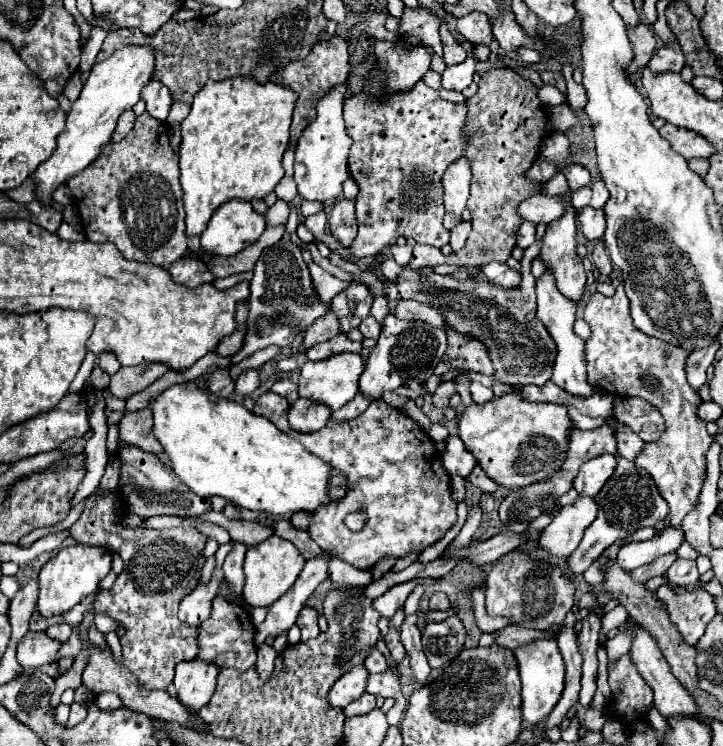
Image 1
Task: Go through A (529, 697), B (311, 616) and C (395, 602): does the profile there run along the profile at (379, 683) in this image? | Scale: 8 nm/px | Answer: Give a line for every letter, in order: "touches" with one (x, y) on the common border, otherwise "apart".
A: apart
B: apart
C: apart

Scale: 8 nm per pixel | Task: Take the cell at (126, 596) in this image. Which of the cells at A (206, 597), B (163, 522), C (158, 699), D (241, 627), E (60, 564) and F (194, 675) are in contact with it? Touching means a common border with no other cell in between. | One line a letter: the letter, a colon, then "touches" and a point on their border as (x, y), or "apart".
A: touches (178, 607)
B: touches (160, 529)
C: touches (138, 681)
D: touches (196, 642)
E: touches (95, 544)
F: touches (178, 663)

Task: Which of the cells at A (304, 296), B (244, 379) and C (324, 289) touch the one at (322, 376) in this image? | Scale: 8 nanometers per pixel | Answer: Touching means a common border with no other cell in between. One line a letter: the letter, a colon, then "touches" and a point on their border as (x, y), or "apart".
A: apart
B: apart
C: apart

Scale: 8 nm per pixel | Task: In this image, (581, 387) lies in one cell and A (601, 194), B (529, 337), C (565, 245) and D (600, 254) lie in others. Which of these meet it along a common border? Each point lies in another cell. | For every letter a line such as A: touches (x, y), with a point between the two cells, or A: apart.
A: apart
B: touches (545, 329)
C: touches (559, 289)
D: apart

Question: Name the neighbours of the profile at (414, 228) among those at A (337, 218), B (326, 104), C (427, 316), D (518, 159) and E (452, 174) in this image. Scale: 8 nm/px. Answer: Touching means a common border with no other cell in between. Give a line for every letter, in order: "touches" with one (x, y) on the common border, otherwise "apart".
A: touches (357, 225)
B: touches (349, 137)
C: apart
D: touches (463, 128)
E: touches (440, 183)

